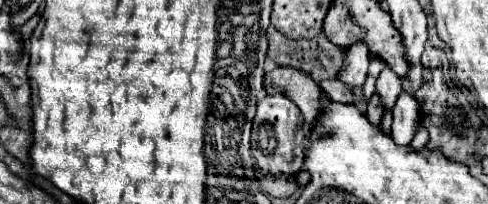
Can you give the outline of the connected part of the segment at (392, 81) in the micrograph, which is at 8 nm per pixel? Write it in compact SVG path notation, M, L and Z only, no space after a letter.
M385 67L379 73L375 87L377 87L377 95L381 97L383 109L389 109L389 111L393 109L399 93L401 93L401 85L403 85L403 81L397 79L397 75L393 75L393 71L389 67Z

